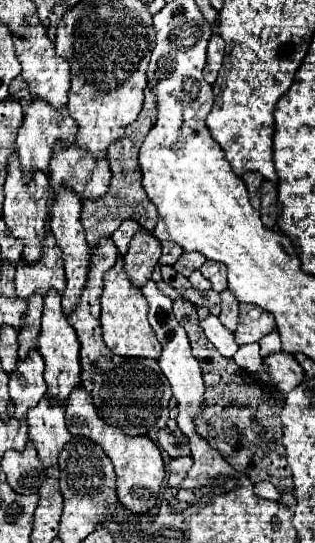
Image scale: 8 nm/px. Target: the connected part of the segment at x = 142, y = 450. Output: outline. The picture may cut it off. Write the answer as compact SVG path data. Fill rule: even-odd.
M76 387L66 399L66 427L72 435L84 435L92 439L94 443L98 443L104 449L104 453L112 459L114 471L116 471L116 495L126 509L130 509L132 513L146 513L148 509L156 505L160 483L164 479L164 461L162 461L160 449L150 437L144 437L144 435L130 437L106 425L98 417L88 391L82 387Z

